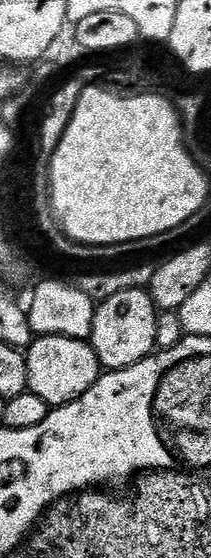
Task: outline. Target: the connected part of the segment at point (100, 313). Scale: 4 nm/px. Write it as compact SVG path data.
M143 288L121 290L118 294L99 301L94 314L90 343L94 354L100 359L101 369L129 368L157 351L157 315L158 309L152 300L151 291Z

